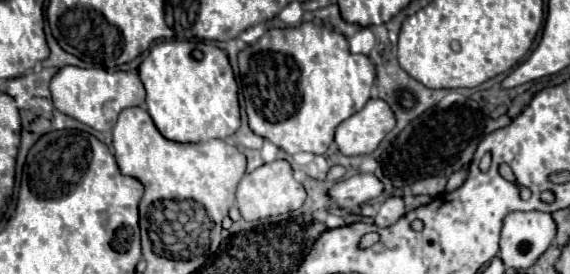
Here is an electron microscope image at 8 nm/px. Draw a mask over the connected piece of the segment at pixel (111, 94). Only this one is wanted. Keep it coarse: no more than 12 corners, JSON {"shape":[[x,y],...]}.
{"shape":[[61,67],[53,105],[97,131],[142,106],[138,70]]}

